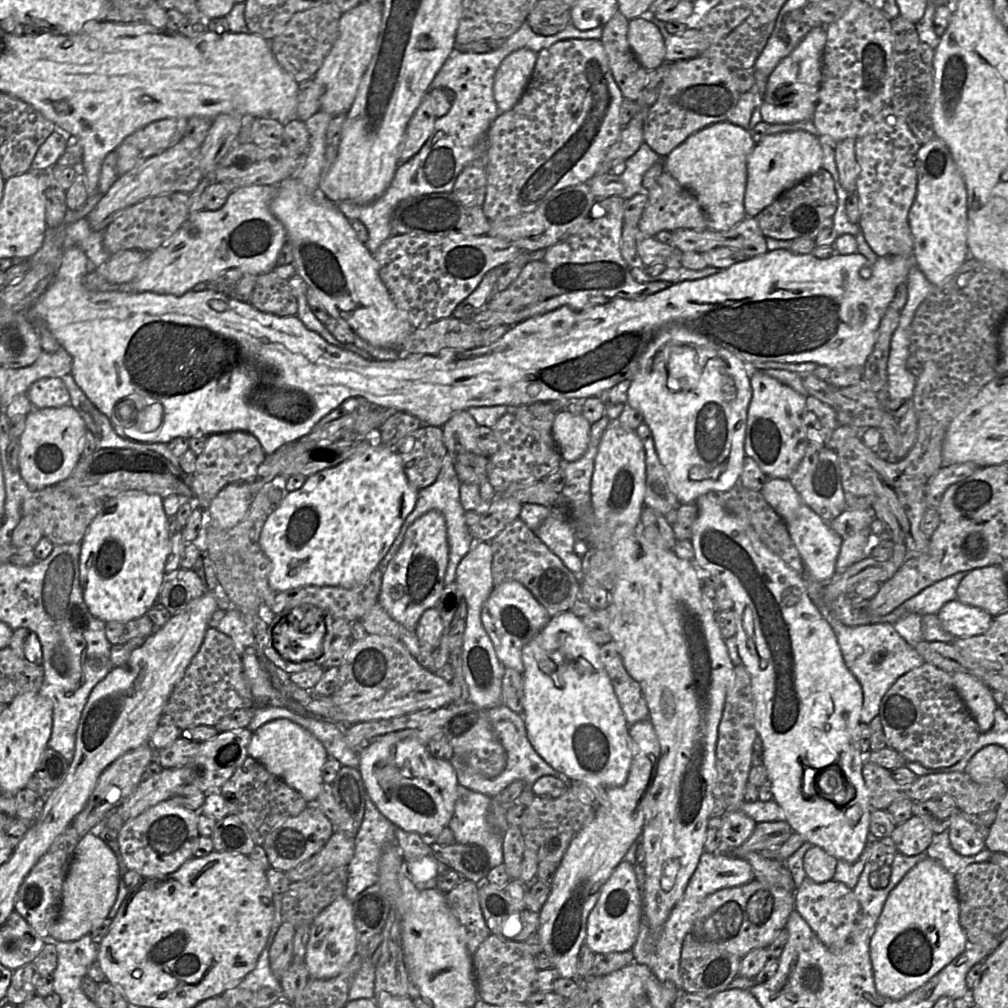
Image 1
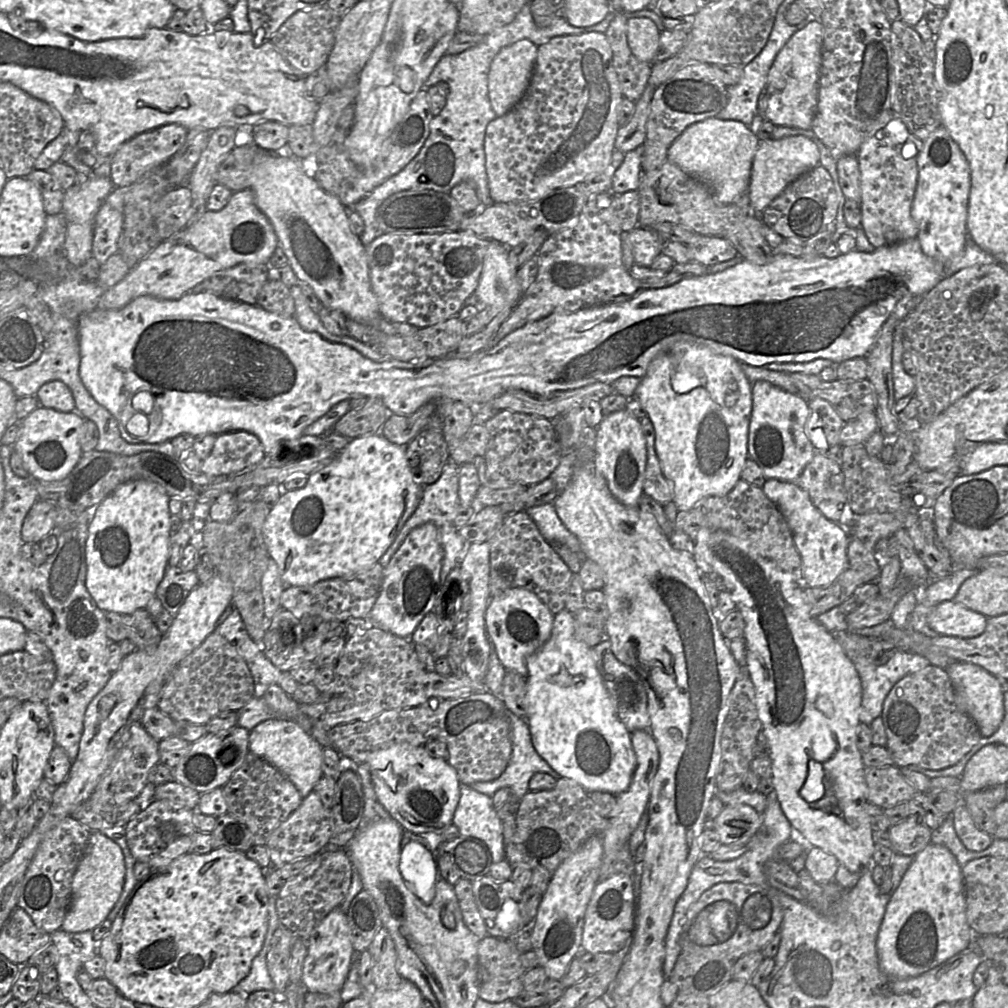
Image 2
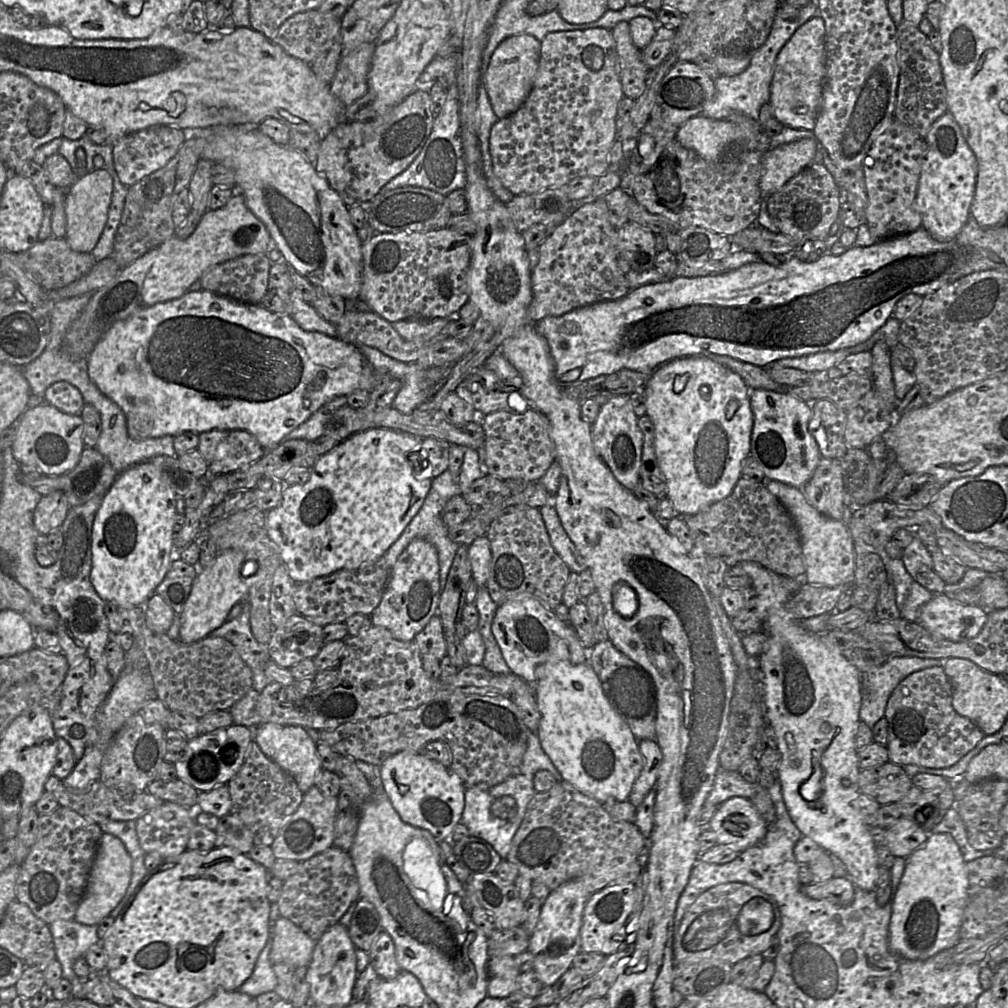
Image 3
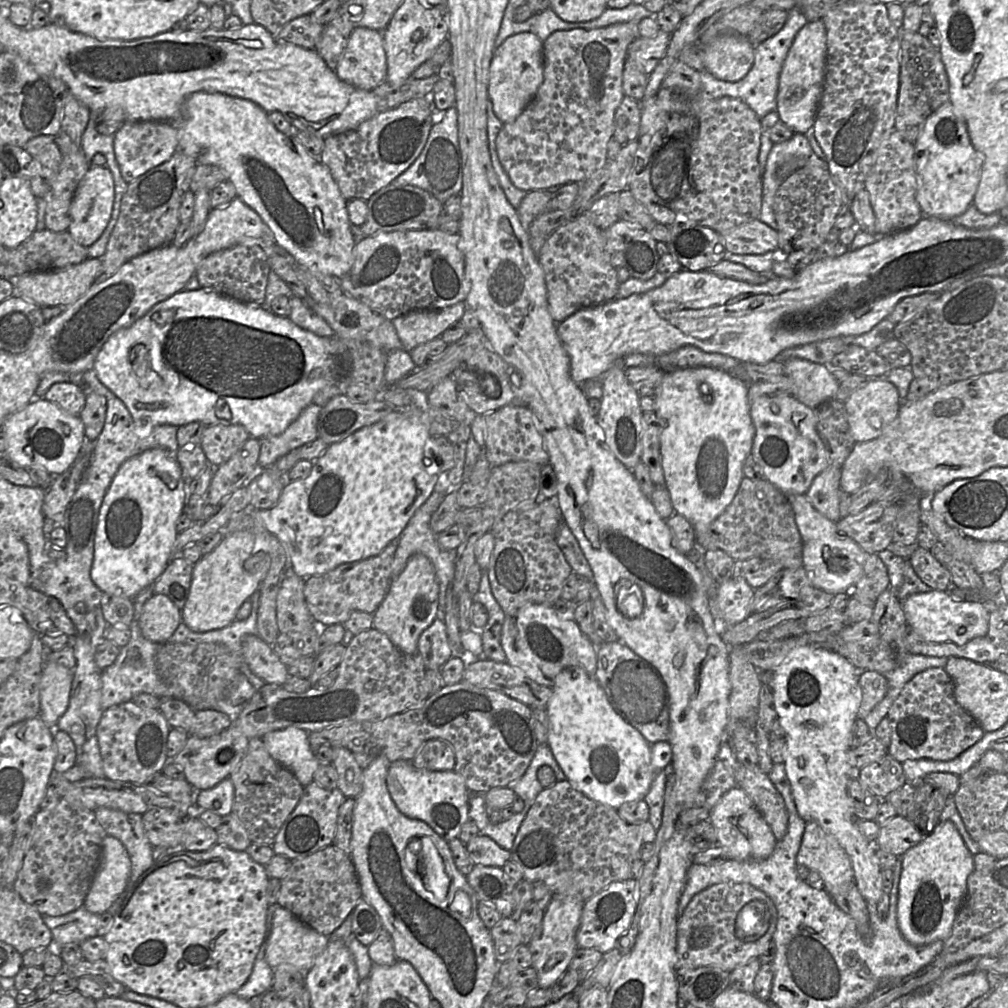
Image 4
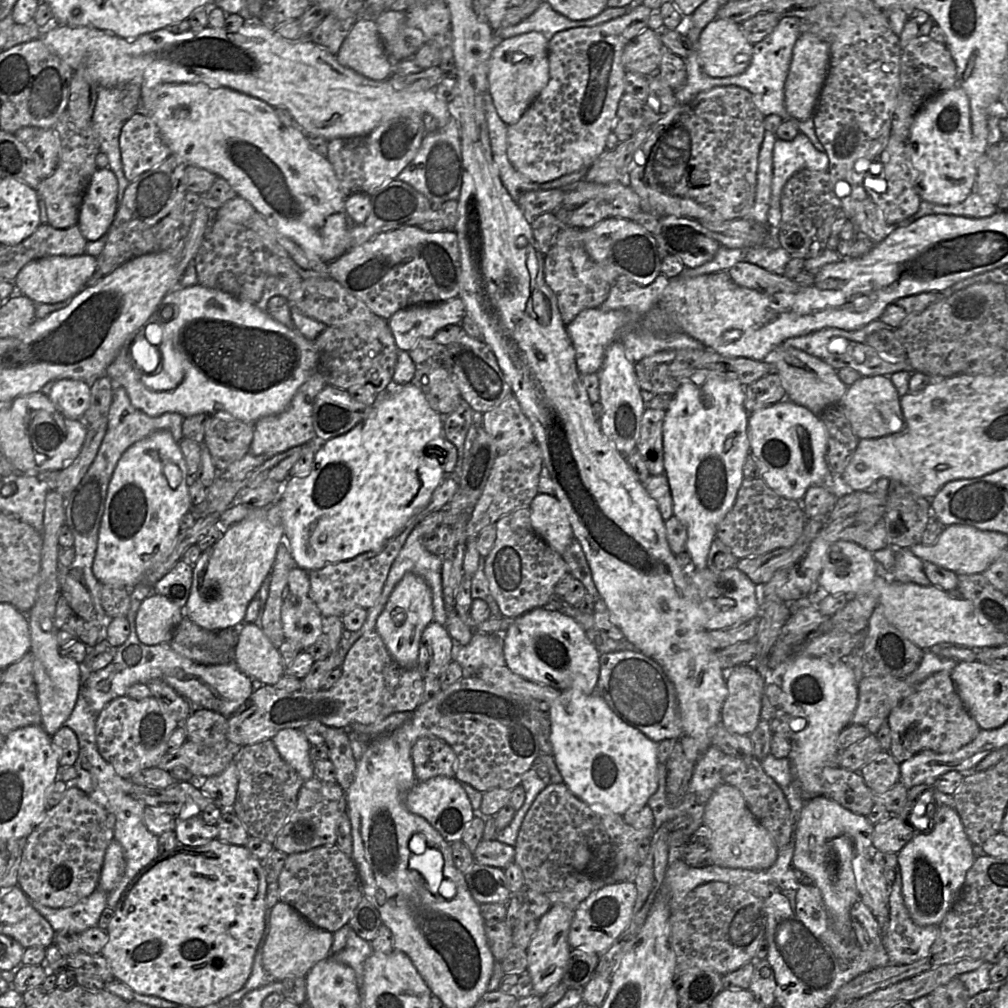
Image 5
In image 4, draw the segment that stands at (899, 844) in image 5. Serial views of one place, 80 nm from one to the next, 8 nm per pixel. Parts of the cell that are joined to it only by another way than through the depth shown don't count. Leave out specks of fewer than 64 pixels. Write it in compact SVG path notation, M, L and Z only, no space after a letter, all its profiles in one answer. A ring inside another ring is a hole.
M896 815L880 826L875 847L901 857L924 838L924 834L909 820Z

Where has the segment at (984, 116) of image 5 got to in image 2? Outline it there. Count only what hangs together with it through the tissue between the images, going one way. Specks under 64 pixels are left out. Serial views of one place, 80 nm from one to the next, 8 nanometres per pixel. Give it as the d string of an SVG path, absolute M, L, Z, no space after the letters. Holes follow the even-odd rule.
M943 125L923 141L923 149L917 163L918 182L911 208L911 215L918 226L917 239L927 256L948 262L962 252L968 240L970 166L960 147Z

